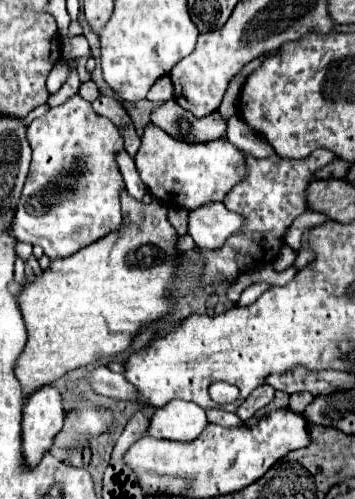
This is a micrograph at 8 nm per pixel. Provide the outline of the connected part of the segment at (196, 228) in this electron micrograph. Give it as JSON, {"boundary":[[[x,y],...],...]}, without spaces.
{"boundary":[[[207,202],[189,212],[187,230],[193,236],[197,248],[217,250],[229,236],[239,232],[243,222],[243,216],[229,212],[221,202]]]}

